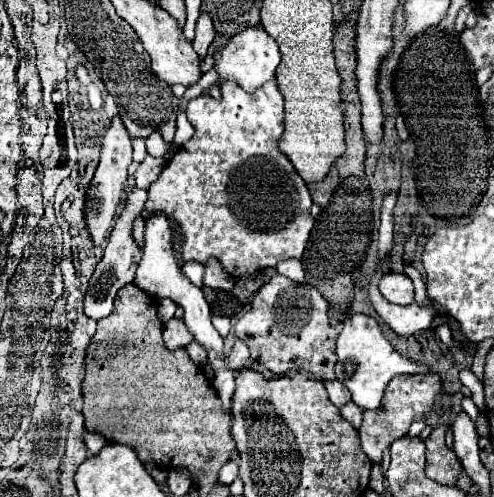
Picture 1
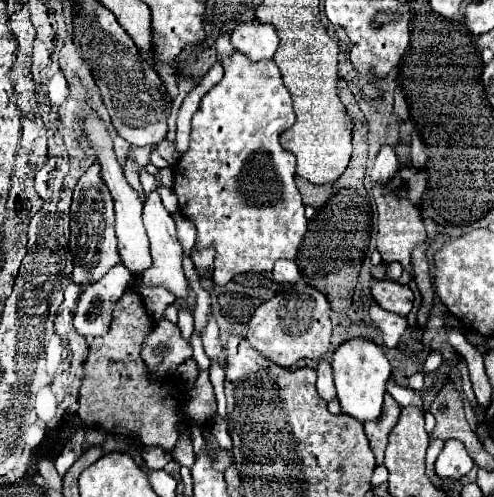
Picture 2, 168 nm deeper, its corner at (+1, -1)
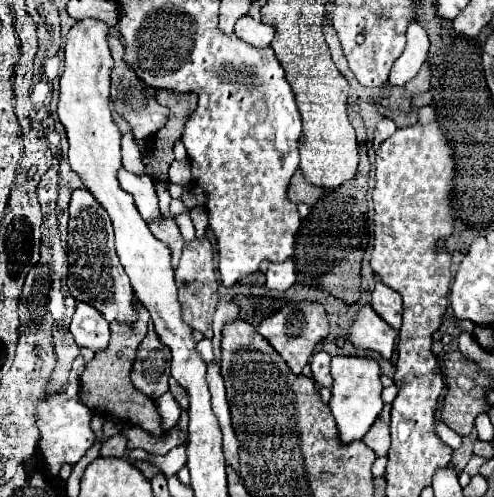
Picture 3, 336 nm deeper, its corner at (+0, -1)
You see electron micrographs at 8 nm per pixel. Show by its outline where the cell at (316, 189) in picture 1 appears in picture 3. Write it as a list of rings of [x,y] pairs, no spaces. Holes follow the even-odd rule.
[[[297,169],[291,179],[291,185],[289,185],[289,199],[293,203],[307,203],[309,207],[313,207],[313,203],[317,203],[317,199],[321,199],[321,195],[323,195],[323,189],[307,183],[305,177],[301,175],[301,171]]]

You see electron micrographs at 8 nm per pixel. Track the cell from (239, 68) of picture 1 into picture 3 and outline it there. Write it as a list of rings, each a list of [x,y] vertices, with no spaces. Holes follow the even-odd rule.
[[[243,15],[235,23],[235,35],[253,47],[269,47],[275,37],[275,29],[251,15]]]

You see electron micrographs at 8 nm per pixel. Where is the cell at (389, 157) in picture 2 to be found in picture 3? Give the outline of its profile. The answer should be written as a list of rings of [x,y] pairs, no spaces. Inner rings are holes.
[[[383,119],[383,121],[379,121],[379,123],[377,123],[377,129],[375,129],[375,139],[373,139],[375,149],[379,149],[379,145],[381,145],[385,139],[389,139],[395,131],[397,131],[397,127],[395,127],[393,119]]]

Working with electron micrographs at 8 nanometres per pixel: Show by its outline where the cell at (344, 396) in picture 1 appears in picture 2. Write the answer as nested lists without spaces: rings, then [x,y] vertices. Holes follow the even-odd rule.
[[[324,359],[318,361],[316,373],[318,373],[318,381],[316,381],[318,395],[320,395],[324,401],[334,399],[334,397],[336,397],[336,389],[334,389],[334,383],[332,383],[332,369],[330,369],[330,363],[324,361]]]

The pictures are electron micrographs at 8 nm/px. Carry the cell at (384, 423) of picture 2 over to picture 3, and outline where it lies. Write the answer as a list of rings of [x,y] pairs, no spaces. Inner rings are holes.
[[[385,405],[373,427],[363,437],[363,443],[371,447],[377,457],[387,457],[389,451],[389,421],[391,421],[391,405]]]

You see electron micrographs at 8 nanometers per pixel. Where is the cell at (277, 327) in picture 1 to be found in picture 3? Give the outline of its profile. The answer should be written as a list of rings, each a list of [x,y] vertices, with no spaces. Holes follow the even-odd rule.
[[[303,301],[303,303],[293,303],[281,307],[277,313],[273,313],[269,319],[265,319],[257,327],[259,335],[263,335],[275,351],[285,359],[285,363],[291,367],[295,375],[301,373],[301,369],[309,363],[315,347],[329,335],[329,321],[327,321],[327,311],[323,303],[317,301]]]

